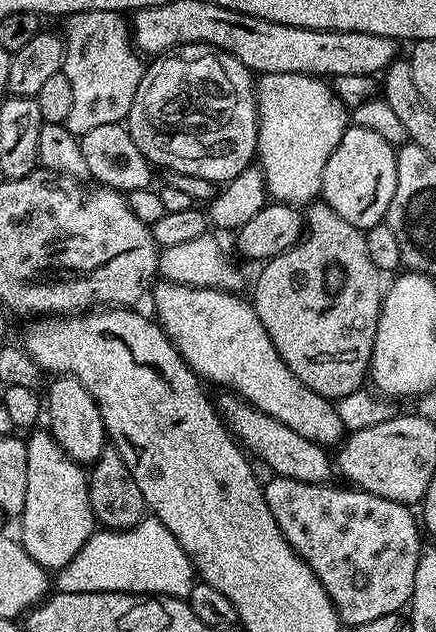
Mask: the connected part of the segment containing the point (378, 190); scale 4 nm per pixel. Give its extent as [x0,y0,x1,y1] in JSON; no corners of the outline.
[322,125,398,231]

